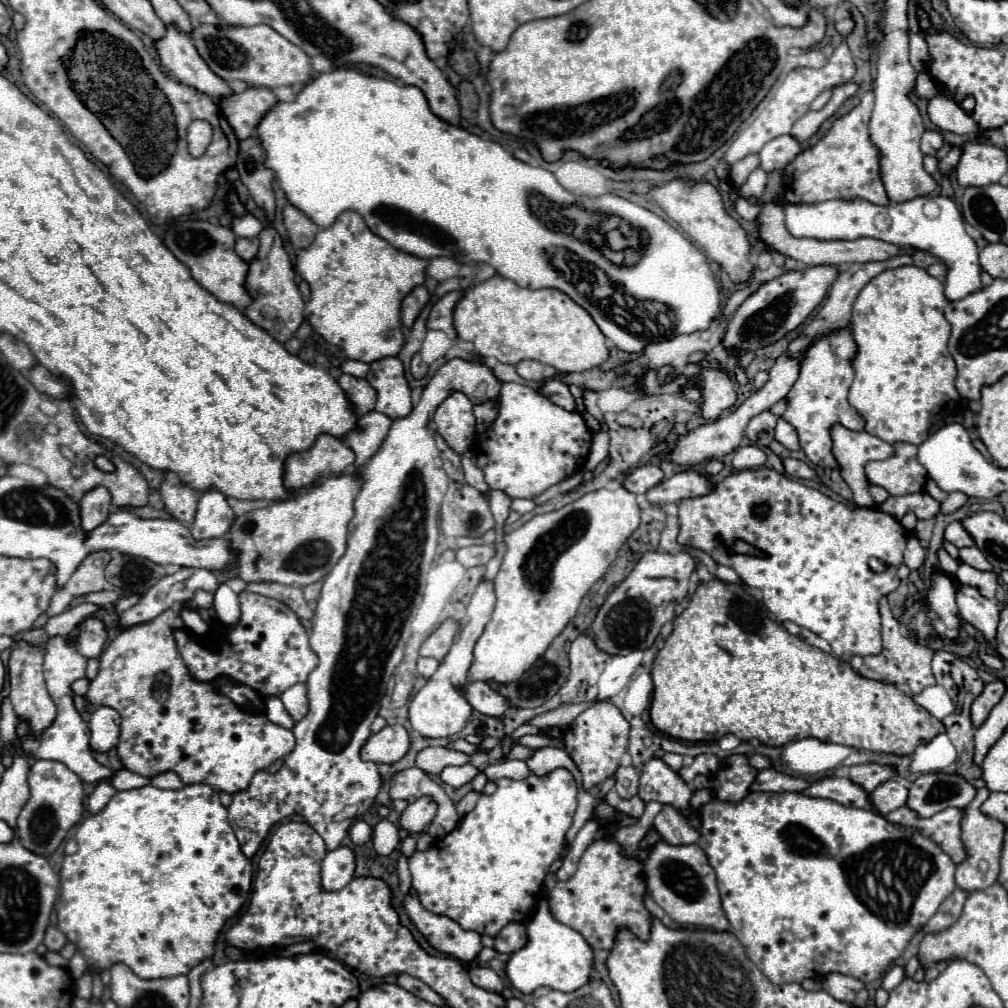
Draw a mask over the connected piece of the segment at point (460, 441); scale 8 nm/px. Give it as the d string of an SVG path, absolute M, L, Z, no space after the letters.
M452 392L434 414L436 432L446 440L446 444L458 452L464 454L474 436L476 418L472 414L472 402L462 392Z

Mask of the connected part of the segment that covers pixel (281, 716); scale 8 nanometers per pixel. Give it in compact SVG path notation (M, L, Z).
M270 696L268 698L268 702L266 702L266 716L268 716L268 720L272 720L274 724L280 724L282 728L288 728L288 730L294 728L294 720L284 710L284 706L282 706L278 696Z

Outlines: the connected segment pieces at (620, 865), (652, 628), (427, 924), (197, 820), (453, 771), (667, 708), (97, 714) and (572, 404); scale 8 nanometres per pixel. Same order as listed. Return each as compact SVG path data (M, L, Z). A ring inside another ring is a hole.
M596 840L580 858L576 874L566 882L558 882L548 894L550 912L558 922L580 932L594 950L610 950L620 926L628 926L640 940L646 940L650 930L650 912L642 904L644 880L640 878L640 870L642 862L620 856L620 846L616 842Z
M646 552L630 576L614 588L598 610L592 624L598 648L608 654L628 654L630 650L650 648L660 628L674 618L674 608L688 596L688 578L694 570L696 560L686 552Z
M406 896L404 898L404 908L414 922L414 926L424 934L424 938L434 946L436 950L460 960L460 962L472 962L480 948L480 934L462 930L454 920L446 916L438 916L428 912L418 898Z
M190 784L180 790L160 790L154 786L144 786L128 792L116 792L112 800L106 804L106 808L94 816L88 816L76 832L76 842L78 842L78 852L72 856L66 856L62 862L60 870L60 900L58 900L58 928L64 932L68 942L72 942L84 956L86 960L86 972L76 980L76 996L80 998L90 998L92 996L92 970L102 970L102 968L112 968L112 964L128 964L136 976L152 980L152 978L168 978L168 976L178 976L178 974L188 974L196 964L200 964L204 958L210 958L214 954L216 938L222 930L222 926L228 920L237 915L242 915L240 909L247 899L250 899L252 889L252 863L248 860L240 844L234 836L234 830L228 822L228 812L218 800L218 792L210 788L208 784Z
M464 764L464 766L448 766L444 768L444 772L440 774L440 780L452 788L462 788L464 784L472 782L474 776L478 776L480 770L472 764Z
M712 580L698 586L688 608L674 620L674 632L658 652L652 670L654 696L650 706L652 724L686 742L718 742L724 734L736 734L742 740L758 738L768 746L784 746L800 736L812 736L822 742L864 748L872 752L908 756L932 736L946 732L944 724L918 706L908 694L892 684L882 684L858 676L848 662L836 660L804 640L788 634L782 624L770 620L766 606L760 606L744 586Z
M102 706L92 712L88 728L90 728L90 748L96 752L108 752L118 744L120 714L112 708Z
M556 378L544 382L544 384L540 386L540 392L542 392L544 396L548 396L554 404L562 406L562 408L568 410L568 412L576 412L576 410L578 410L578 408L576 408L576 398L570 394L568 386L566 386L564 382L556 380Z

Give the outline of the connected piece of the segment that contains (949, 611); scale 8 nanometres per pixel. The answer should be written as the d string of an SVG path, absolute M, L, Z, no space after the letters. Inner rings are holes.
M934 572L932 574L932 584L934 586L930 588L930 592L926 596L926 604L946 624L946 636L952 640L952 638L958 636L958 628L960 628L960 618L958 618L958 608L956 608L956 600L954 600L952 580L942 572Z

